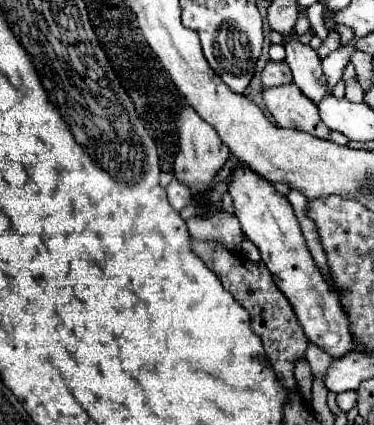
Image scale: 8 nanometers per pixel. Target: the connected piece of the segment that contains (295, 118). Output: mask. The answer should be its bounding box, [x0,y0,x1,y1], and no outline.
[263,85,329,139]

